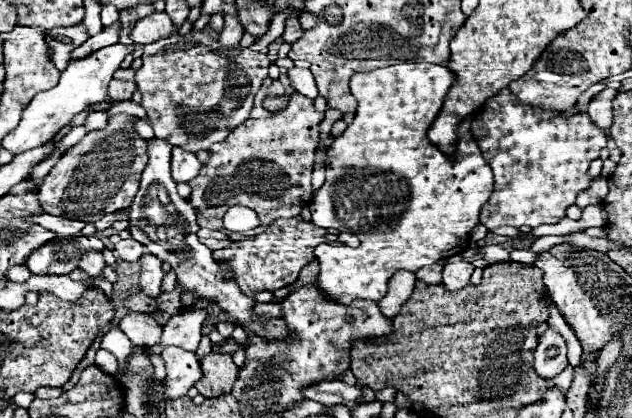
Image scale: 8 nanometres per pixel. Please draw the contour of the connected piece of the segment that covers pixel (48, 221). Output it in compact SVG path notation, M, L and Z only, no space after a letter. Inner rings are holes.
M35 215L29 217L31 223L39 223L45 229L55 231L57 235L79 235L81 229L87 225L85 221L75 221L75 219L67 219L67 217L55 217L55 215Z

